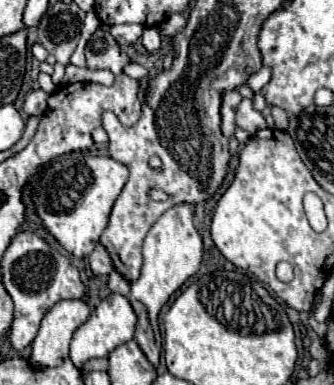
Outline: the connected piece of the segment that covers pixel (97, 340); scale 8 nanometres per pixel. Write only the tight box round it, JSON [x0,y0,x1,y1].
[70,295,136,369]

